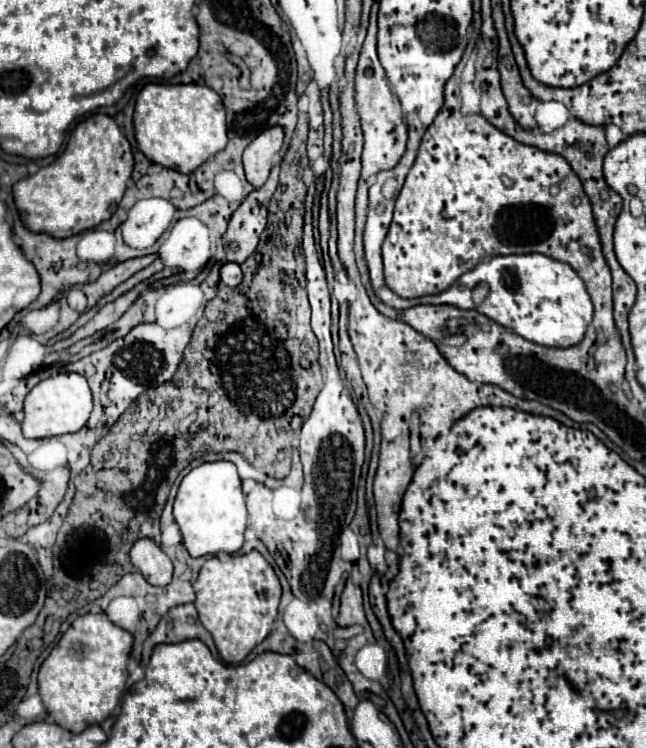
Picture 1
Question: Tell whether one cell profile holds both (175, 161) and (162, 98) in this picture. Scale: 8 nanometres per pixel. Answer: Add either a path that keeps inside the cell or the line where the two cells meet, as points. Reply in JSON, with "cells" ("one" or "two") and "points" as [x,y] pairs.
{"cells":"one","points":[[168,115]]}

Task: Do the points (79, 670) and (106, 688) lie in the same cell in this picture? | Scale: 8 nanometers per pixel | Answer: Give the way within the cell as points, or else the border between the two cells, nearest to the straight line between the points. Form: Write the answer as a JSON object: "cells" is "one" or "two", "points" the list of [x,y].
{"cells":"one","points":[[97,690]]}

